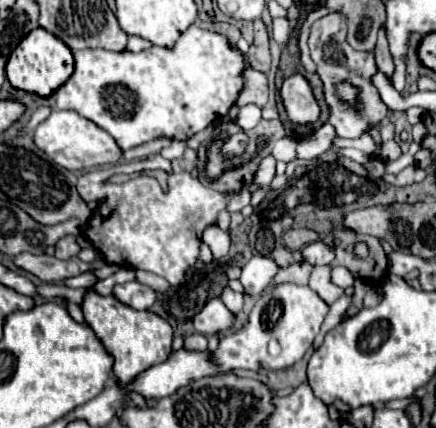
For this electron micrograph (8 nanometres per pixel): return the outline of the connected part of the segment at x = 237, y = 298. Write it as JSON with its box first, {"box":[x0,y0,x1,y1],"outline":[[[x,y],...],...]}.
{"box":[221,288,244,314],"outline":[[[225,288],[221,294],[221,300],[225,302],[225,306],[234,314],[241,312],[244,305],[244,296],[239,292],[233,292],[231,288]]]}

